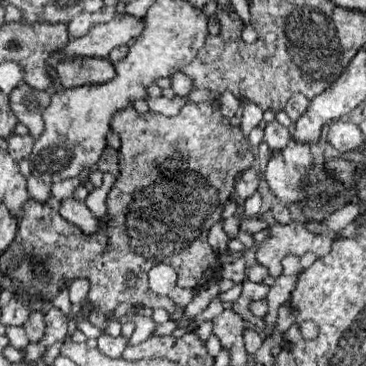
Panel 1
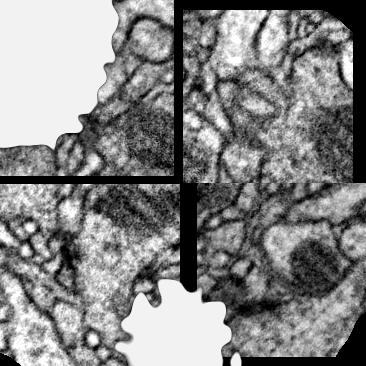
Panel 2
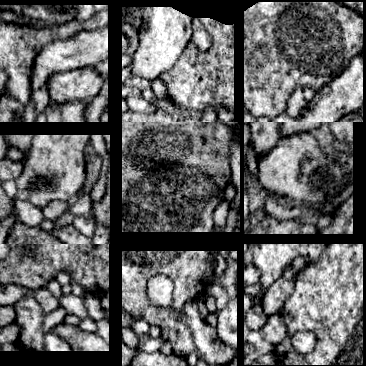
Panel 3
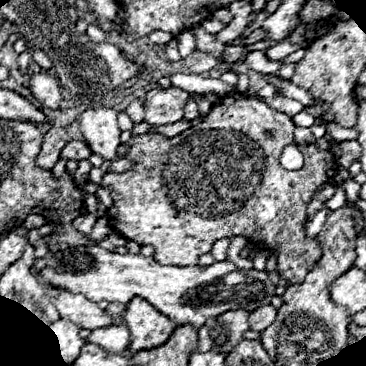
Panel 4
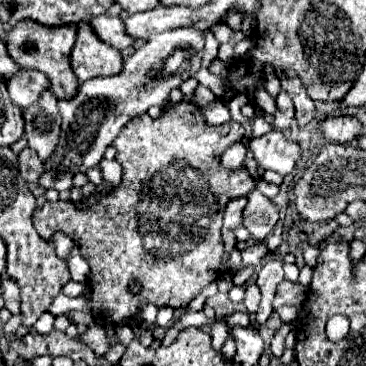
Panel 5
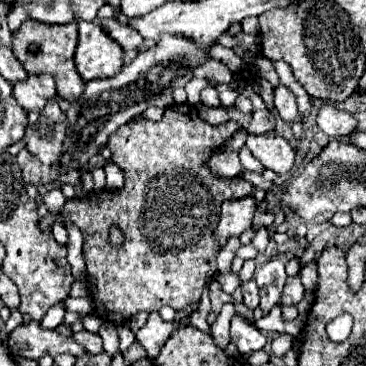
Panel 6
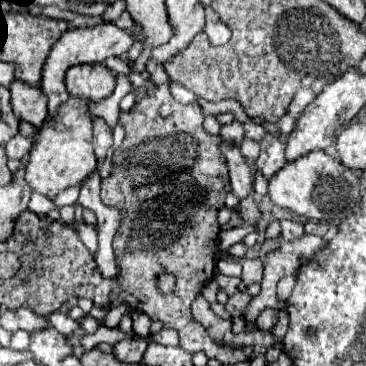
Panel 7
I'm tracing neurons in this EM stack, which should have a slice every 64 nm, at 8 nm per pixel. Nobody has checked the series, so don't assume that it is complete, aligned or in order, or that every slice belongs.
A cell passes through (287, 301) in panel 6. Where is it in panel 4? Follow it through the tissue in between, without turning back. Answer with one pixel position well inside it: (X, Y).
(205, 42)

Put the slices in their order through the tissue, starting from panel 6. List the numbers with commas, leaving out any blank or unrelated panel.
6, 5, 4, 1, 3, 7, 2

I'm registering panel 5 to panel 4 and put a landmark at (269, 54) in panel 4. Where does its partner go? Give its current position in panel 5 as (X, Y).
(232, 329)

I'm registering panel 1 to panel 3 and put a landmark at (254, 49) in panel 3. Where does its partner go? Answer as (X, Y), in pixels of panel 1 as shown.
(261, 50)

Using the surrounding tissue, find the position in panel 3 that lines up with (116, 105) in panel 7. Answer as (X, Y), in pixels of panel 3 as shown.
(99, 112)

